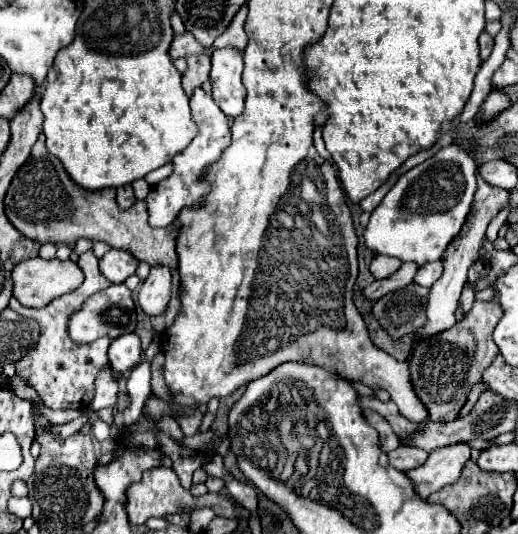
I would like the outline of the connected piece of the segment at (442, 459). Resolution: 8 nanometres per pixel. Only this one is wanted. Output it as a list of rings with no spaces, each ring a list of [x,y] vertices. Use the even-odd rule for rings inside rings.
[[[466,443],[440,447],[428,455],[426,463],[422,463],[412,471],[406,471],[406,477],[412,481],[418,497],[426,499],[428,495],[440,491],[440,487],[456,483],[468,459],[470,459],[470,447]]]

